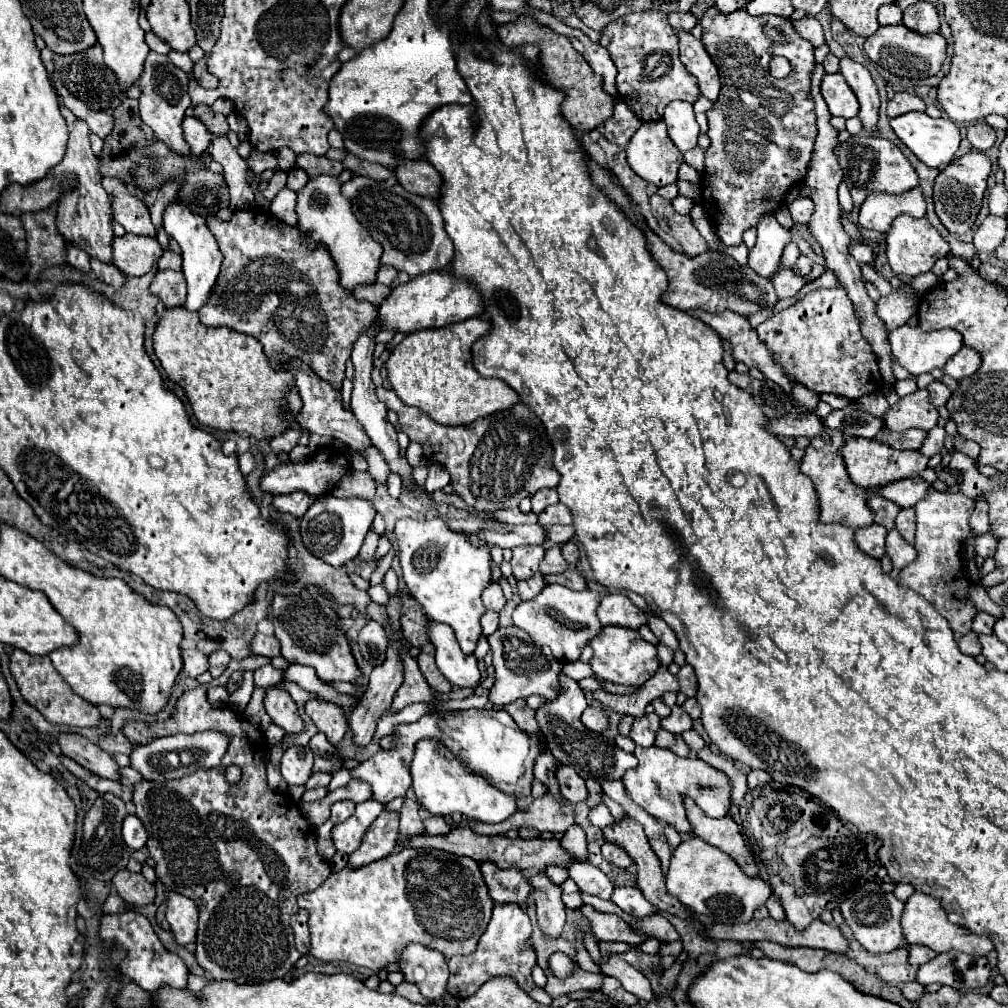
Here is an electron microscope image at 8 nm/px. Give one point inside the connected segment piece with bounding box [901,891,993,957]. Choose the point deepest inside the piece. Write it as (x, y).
(924, 922)

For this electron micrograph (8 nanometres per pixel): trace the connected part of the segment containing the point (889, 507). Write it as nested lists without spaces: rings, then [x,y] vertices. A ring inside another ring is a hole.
[[[869,493],[869,507],[871,511],[875,511],[875,523],[883,525],[885,529],[895,529],[895,517],[897,513],[901,511],[899,505],[895,505],[893,501],[881,497],[881,495],[875,495],[875,493]]]

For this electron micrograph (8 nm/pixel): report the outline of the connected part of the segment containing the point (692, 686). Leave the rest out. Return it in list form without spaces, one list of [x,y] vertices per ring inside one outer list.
[[[683,665],[677,673],[677,681],[679,681],[679,691],[685,693],[687,697],[693,697],[695,691],[697,691],[697,679],[695,679],[695,673],[689,665]]]

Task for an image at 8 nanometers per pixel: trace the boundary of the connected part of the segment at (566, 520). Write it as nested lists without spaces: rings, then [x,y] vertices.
[[[563,503],[549,505],[545,511],[539,513],[539,523],[541,525],[571,525],[571,513]]]

